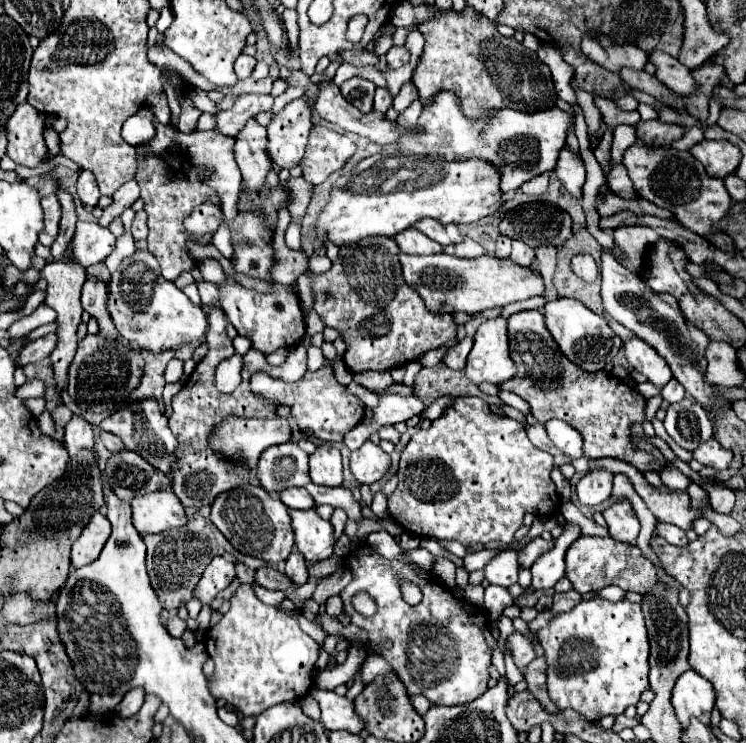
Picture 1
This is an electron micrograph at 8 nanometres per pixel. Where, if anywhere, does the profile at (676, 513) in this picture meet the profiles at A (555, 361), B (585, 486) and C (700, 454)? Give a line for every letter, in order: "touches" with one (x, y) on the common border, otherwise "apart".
A: touches (624, 461)
B: touches (602, 469)
C: apart

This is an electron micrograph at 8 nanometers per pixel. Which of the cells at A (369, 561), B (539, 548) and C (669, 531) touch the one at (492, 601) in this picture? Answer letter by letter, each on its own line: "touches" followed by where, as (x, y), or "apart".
A: touches (485, 613)
B: apart
C: apart

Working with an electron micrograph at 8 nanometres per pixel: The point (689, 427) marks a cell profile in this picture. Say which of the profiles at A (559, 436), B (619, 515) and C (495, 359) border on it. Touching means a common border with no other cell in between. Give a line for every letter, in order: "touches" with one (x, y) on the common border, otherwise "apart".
A: apart
B: apart
C: apart

